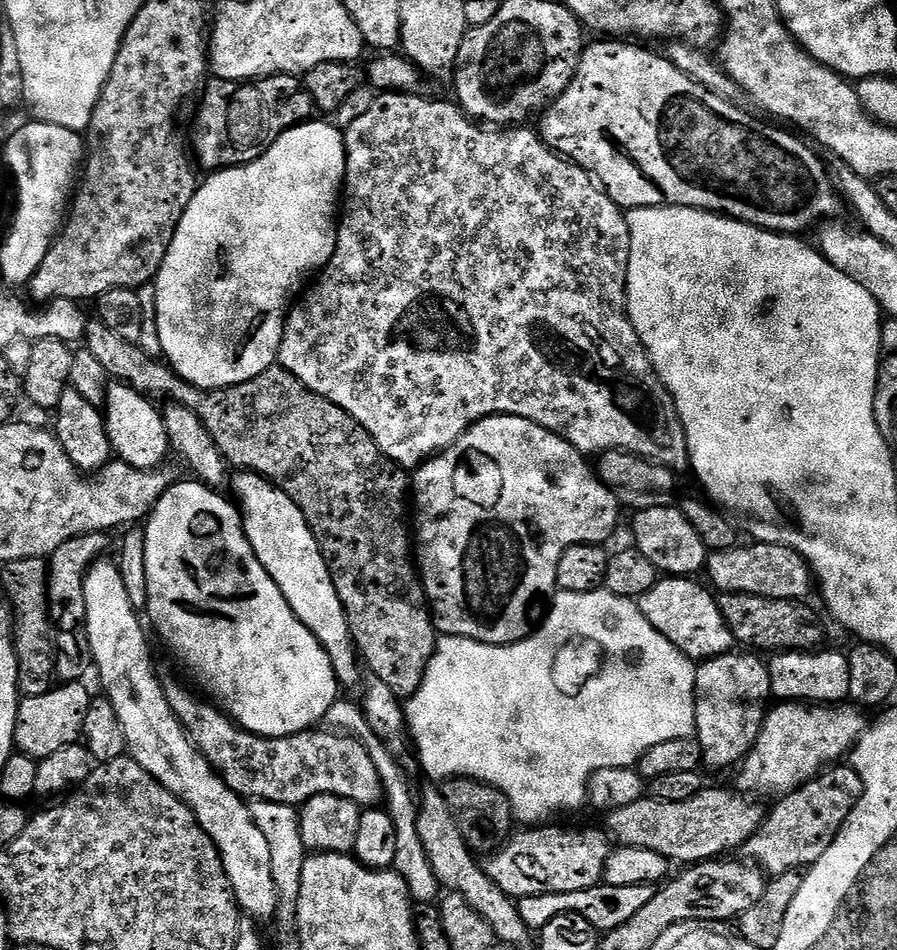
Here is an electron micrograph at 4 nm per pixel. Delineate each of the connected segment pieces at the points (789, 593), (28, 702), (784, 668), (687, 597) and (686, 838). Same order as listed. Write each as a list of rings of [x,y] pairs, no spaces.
[[[741,543],[730,550],[709,552],[706,565],[706,577],[709,580],[707,583],[717,593],[733,592],[758,598],[807,601],[807,596],[814,592],[814,577],[812,567],[808,565],[806,558],[802,558],[802,554],[798,554],[798,550],[781,544],[747,543]]]
[[[64,682],[52,687],[46,694],[23,697],[16,705],[15,747],[23,755],[31,756],[39,762],[50,754],[58,754],[58,750],[77,743],[84,735],[86,710],[93,697],[93,693],[87,692],[84,686],[80,682]]]
[[[778,652],[767,661],[773,697],[780,702],[839,706],[850,694],[850,662],[840,652]]]
[[[678,576],[657,579],[646,594],[638,597],[638,603],[646,622],[650,622],[662,638],[670,641],[689,660],[703,662],[733,651],[734,641],[722,618],[717,597],[703,583],[696,582],[695,579]]]
[[[708,786],[694,798],[686,798],[686,802],[662,802],[655,798],[630,802],[622,810],[607,813],[606,831],[617,845],[654,850],[654,854],[662,854],[669,862],[681,860],[681,865],[691,866],[714,860],[735,853],[735,848],[743,849],[744,843],[764,825],[766,808],[755,804],[760,803],[755,799],[732,792]]]

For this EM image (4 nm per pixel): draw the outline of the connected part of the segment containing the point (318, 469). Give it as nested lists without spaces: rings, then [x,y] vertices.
[[[98,318],[93,319],[89,323],[88,331],[84,333],[83,343],[86,349],[94,354],[102,362],[103,369],[108,372],[109,377],[113,381],[130,386],[134,390],[138,390],[143,396],[149,398],[157,398],[161,396],[164,402],[172,401],[188,407],[194,412],[203,422],[206,430],[210,434],[210,438],[216,444],[218,450],[231,465],[233,469],[243,470],[246,472],[256,472],[262,475],[267,480],[271,480],[277,487],[289,495],[290,498],[301,508],[302,514],[305,515],[305,520],[308,523],[310,530],[313,531],[314,538],[317,539],[318,546],[322,550],[322,554],[328,563],[328,569],[332,575],[334,582],[334,590],[338,590],[340,601],[344,607],[344,613],[348,619],[350,629],[350,639],[356,646],[357,653],[368,663],[368,668],[375,679],[386,682],[386,686],[390,686],[390,690],[394,690],[396,695],[401,698],[407,698],[417,692],[422,686],[426,670],[430,666],[430,658],[436,653],[436,642],[438,639],[438,629],[436,621],[432,614],[432,609],[428,602],[428,596],[424,592],[424,581],[420,579],[420,573],[417,565],[414,563],[414,536],[410,531],[410,504],[404,499],[409,499],[410,496],[410,476],[405,469],[396,464],[388,456],[382,454],[382,450],[378,446],[378,442],[374,442],[374,438],[366,429],[358,423],[355,418],[346,410],[342,410],[342,406],[338,406],[334,402],[330,402],[324,396],[319,396],[314,390],[310,390],[300,381],[295,372],[287,372],[286,369],[279,366],[273,366],[265,370],[262,374],[258,374],[258,378],[250,378],[250,382],[242,382],[235,384],[229,388],[217,388],[215,390],[205,390],[196,388],[192,384],[187,384],[181,376],[176,375],[163,359],[151,360],[146,353],[143,352],[140,344],[131,344],[126,342],[126,338],[122,338],[119,334],[114,334],[114,330],[110,330],[110,326],[106,326]]]

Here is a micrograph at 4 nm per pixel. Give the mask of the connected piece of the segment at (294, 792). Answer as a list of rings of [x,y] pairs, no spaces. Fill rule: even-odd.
[[[165,683],[164,693],[200,753],[210,761],[226,786],[245,801],[302,806],[315,796],[341,796],[367,810],[385,799],[380,772],[363,739],[336,730],[309,730],[282,738],[255,736],[215,703],[199,700],[180,684]]]

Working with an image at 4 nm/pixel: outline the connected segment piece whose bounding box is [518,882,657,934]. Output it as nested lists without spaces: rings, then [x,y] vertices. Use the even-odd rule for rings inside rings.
[[[603,882],[596,884],[593,888],[586,890],[574,890],[570,894],[542,894],[541,896],[521,896],[518,900],[518,907],[522,914],[522,922],[533,930],[539,930],[546,926],[554,918],[562,914],[578,914],[590,922],[596,931],[607,934],[614,931],[618,926],[630,922],[650,898],[654,898],[657,889],[650,884],[642,886],[610,886]]]

